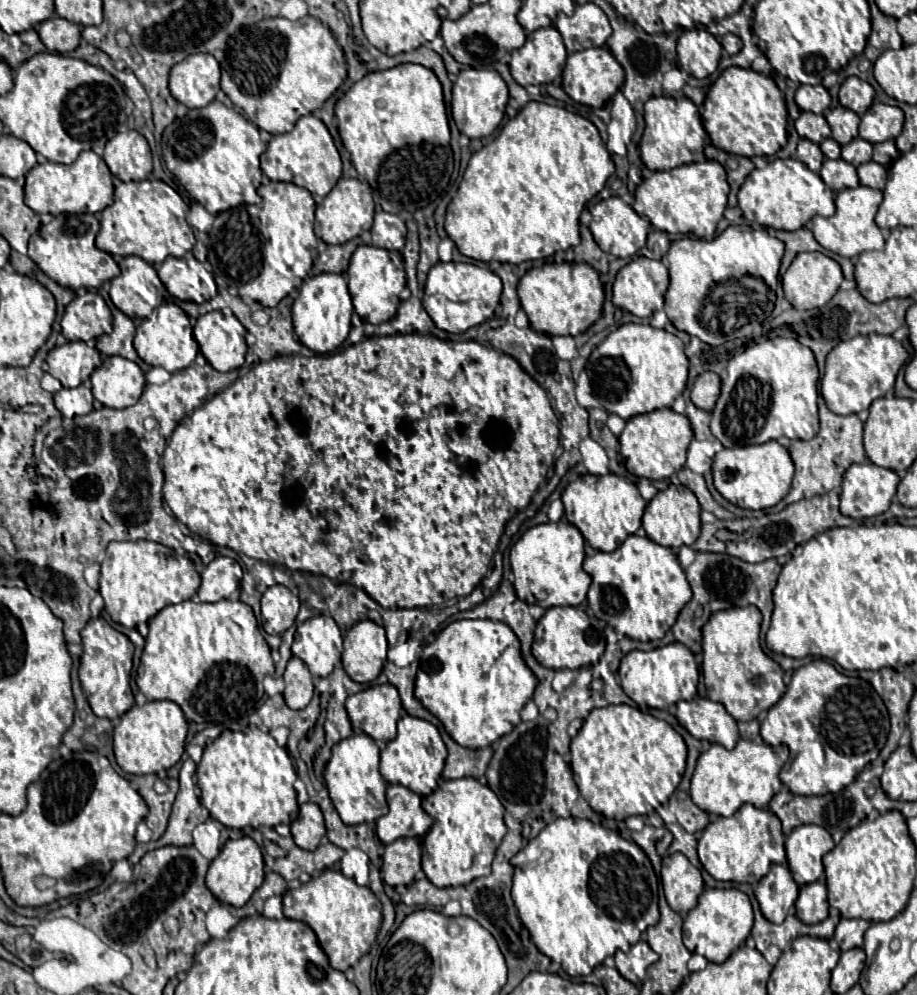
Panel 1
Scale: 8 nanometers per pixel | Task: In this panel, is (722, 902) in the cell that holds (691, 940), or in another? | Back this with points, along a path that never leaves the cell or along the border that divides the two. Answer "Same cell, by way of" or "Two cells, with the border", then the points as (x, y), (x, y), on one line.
Same cell, by way of (704, 923), (711, 911)

